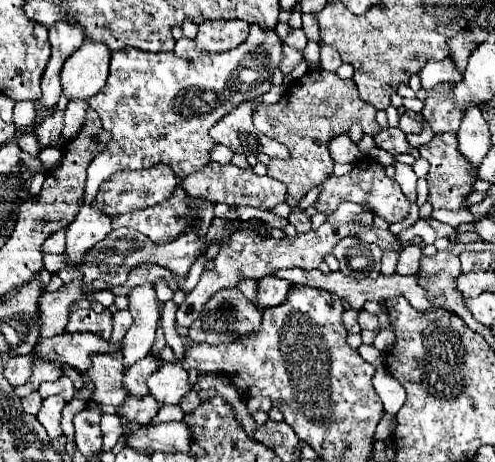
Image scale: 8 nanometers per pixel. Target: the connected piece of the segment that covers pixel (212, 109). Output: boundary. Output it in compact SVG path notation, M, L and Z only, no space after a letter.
M251 24L249 36L241 46L195 62L171 52L155 54L137 48L111 52L107 84L87 102L99 114L103 128L113 136L105 150L93 158L87 170L83 206L67 228L65 256L69 264L81 264L83 254L113 230L111 216L103 214L95 204L101 184L117 172L151 168L157 162L171 166L177 178L201 170L209 162L209 150L215 144L209 128L241 102L269 92L273 70L285 58L281 46L283 42L275 30Z

